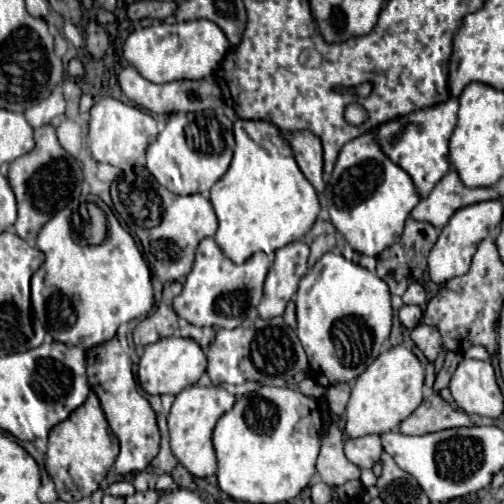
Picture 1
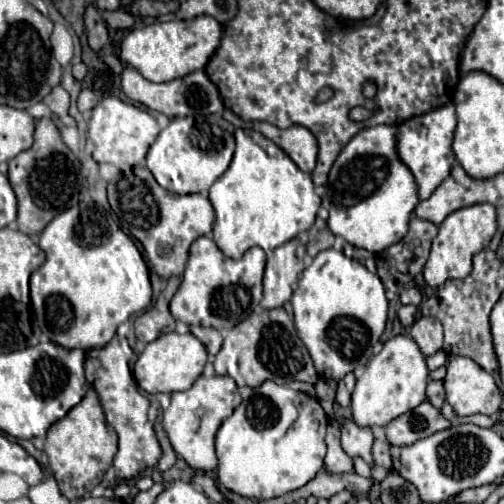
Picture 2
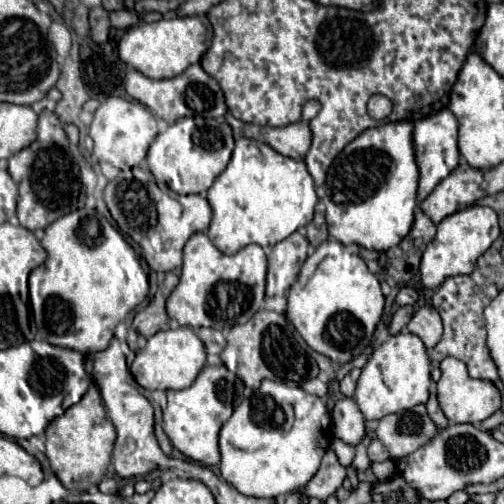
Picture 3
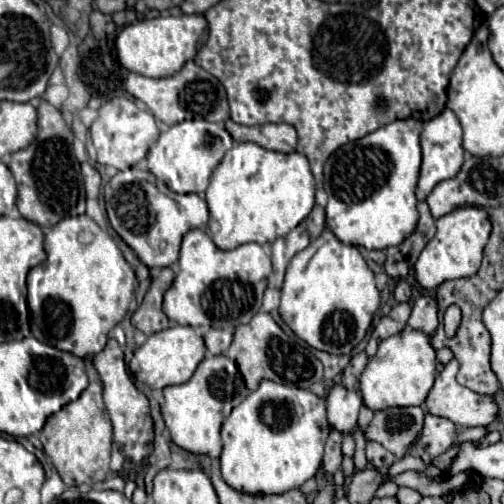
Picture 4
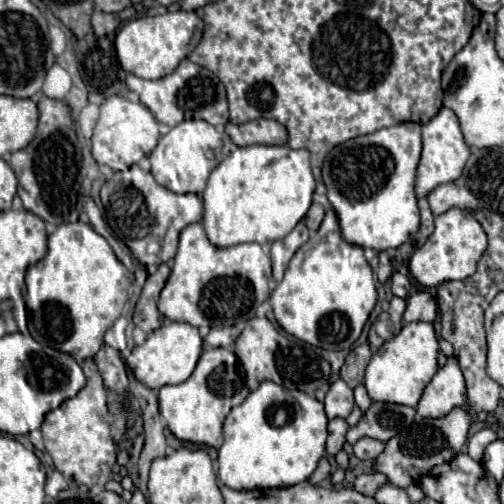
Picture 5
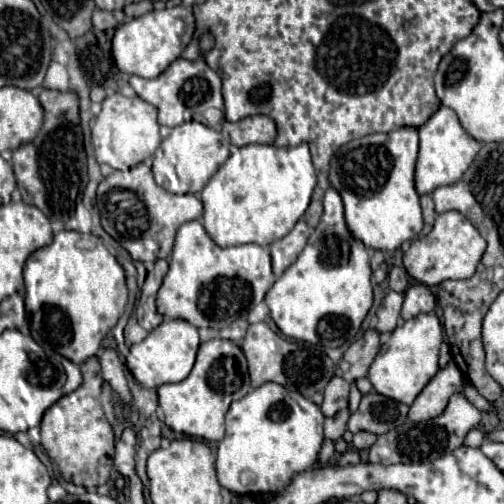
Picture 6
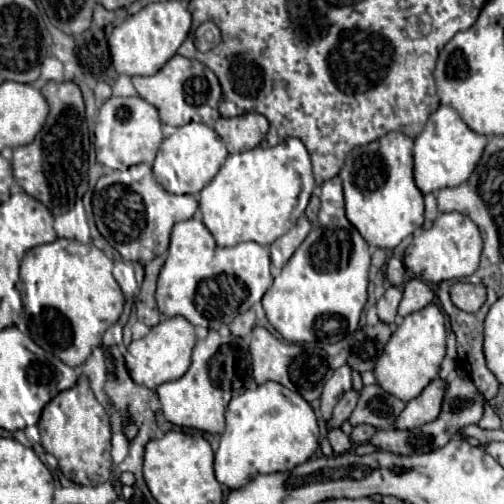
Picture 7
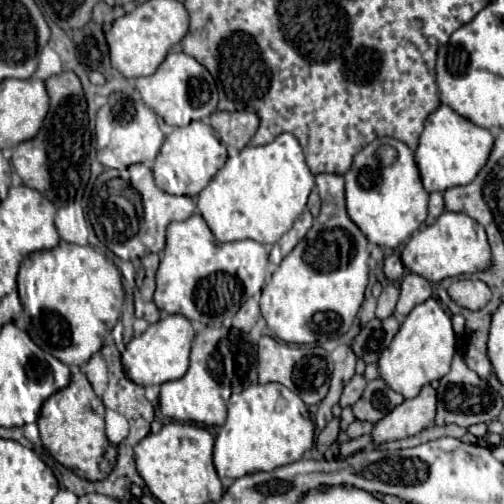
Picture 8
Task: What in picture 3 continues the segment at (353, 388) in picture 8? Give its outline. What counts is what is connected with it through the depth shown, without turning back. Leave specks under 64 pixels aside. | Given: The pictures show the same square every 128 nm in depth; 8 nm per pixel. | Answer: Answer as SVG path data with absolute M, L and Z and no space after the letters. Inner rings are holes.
M328 448L328 452L322 458L320 470L304 486L302 496L304 498L318 498L324 502L328 496L332 496L342 486L344 478L346 478L346 468L336 460L336 454L332 452L332 448Z

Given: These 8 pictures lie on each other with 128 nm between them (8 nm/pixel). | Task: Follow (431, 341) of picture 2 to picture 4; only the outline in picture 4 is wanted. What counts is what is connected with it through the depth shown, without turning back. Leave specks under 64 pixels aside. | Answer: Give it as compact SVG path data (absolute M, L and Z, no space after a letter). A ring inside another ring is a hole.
M420 296L412 304L412 314L408 318L408 326L416 330L424 330L426 334L434 334L438 326L438 306L436 300L430 296Z

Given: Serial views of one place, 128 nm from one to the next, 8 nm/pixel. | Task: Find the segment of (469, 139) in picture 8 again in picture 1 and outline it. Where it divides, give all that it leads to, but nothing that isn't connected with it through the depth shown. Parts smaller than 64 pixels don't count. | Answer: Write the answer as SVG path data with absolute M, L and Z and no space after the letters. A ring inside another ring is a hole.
M450 98L442 104L410 112L406 116L390 120L372 130L378 138L384 154L412 176L420 198L428 196L428 192L436 186L436 182L450 168L448 140L456 126L456 112L458 112L458 98Z

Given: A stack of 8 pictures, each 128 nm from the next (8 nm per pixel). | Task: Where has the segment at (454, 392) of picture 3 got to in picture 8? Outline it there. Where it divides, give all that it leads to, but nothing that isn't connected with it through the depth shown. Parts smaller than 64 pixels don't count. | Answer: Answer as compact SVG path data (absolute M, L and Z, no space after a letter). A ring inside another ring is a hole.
M424 386L416 398L404 400L392 412L388 412L384 420L378 420L374 424L372 442L386 444L392 440L414 436L424 428L432 426L434 416L436 416L436 390L432 386Z

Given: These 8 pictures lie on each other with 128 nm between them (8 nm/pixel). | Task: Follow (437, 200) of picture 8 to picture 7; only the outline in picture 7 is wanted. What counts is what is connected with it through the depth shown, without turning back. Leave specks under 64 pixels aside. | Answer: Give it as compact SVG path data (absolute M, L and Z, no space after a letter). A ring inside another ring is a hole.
M426 194L424 196L426 200L426 222L424 222L424 228L430 228L432 222L438 218L438 206L436 206L436 196L434 194Z

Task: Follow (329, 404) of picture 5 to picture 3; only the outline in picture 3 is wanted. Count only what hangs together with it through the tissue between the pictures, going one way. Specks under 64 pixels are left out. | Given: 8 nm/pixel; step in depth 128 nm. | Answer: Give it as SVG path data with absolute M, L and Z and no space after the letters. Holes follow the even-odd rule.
M340 398L332 408L332 434L356 446L364 438L364 416L354 398Z

